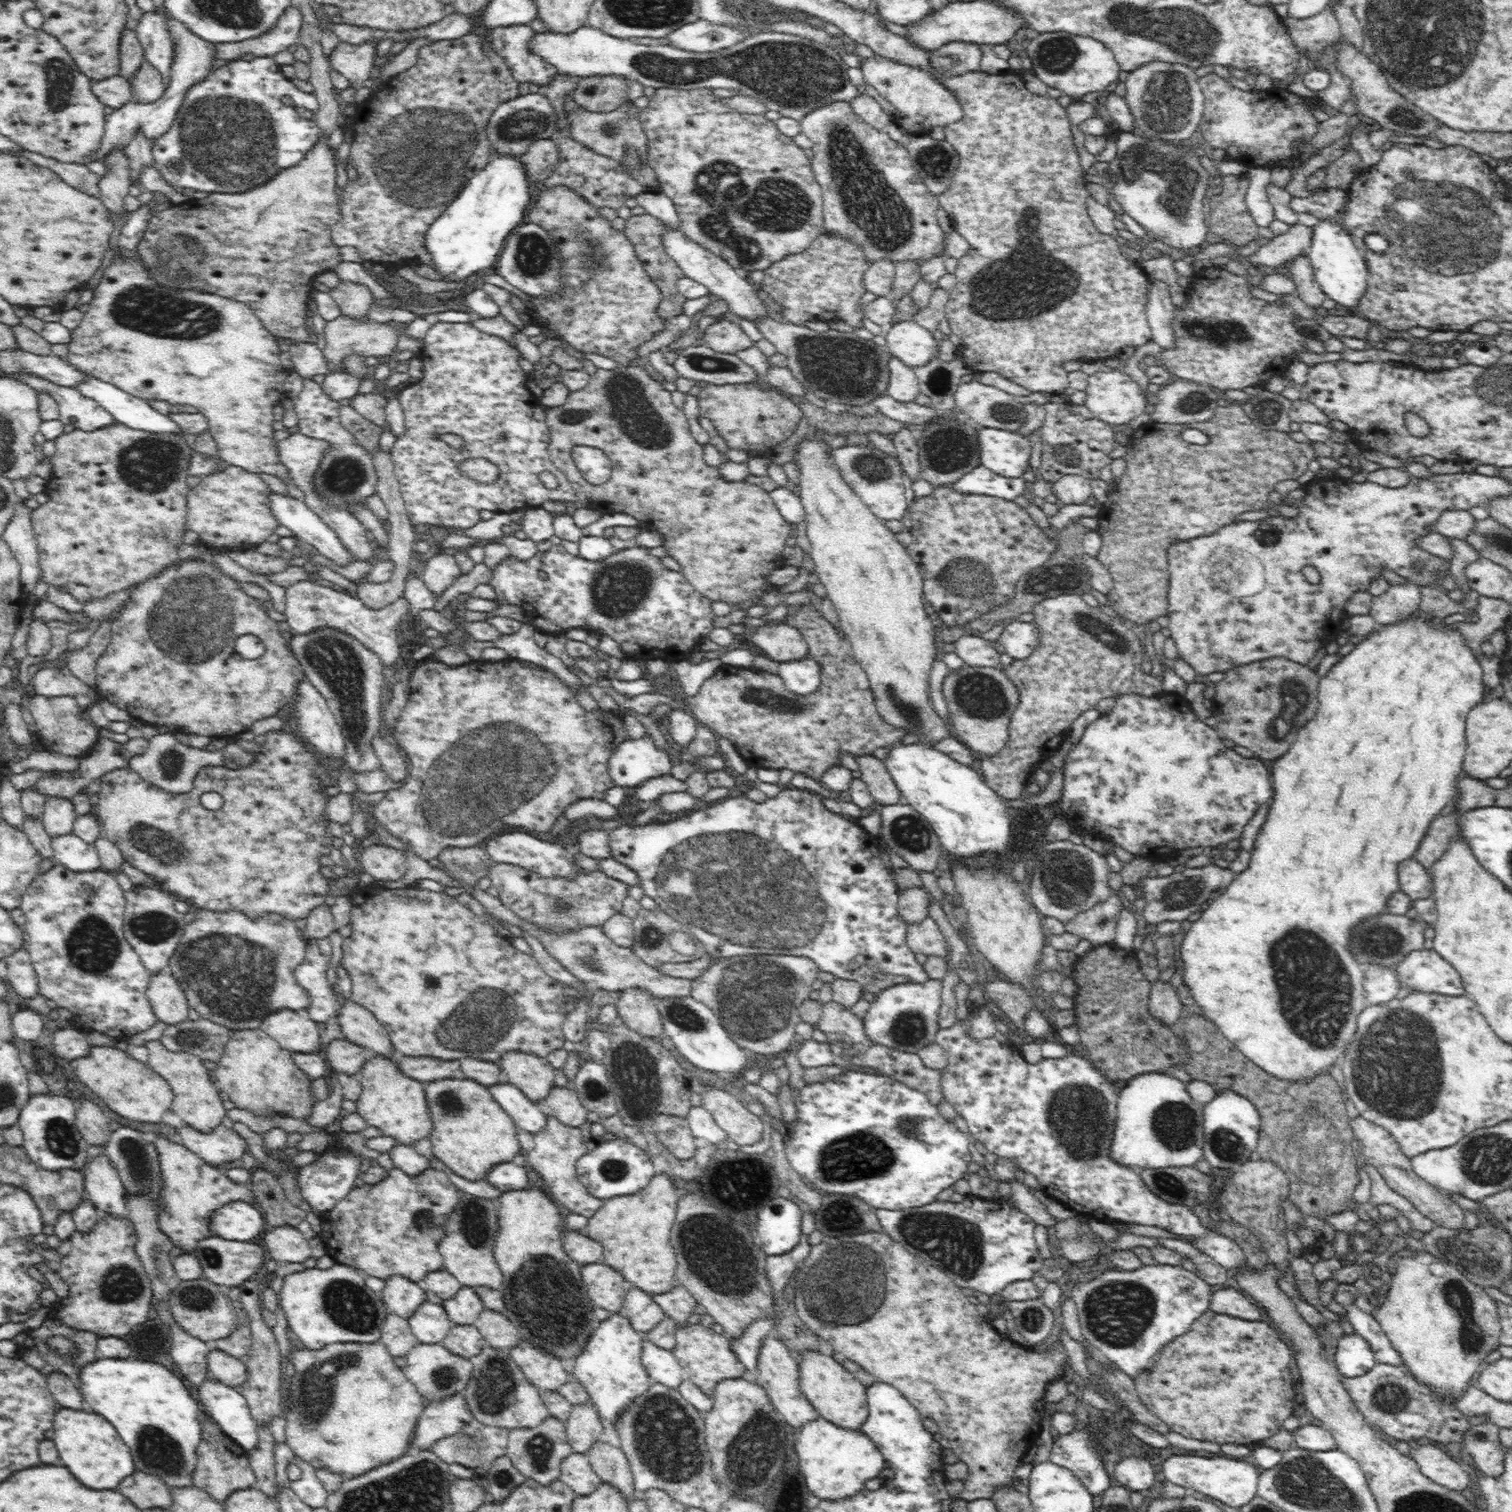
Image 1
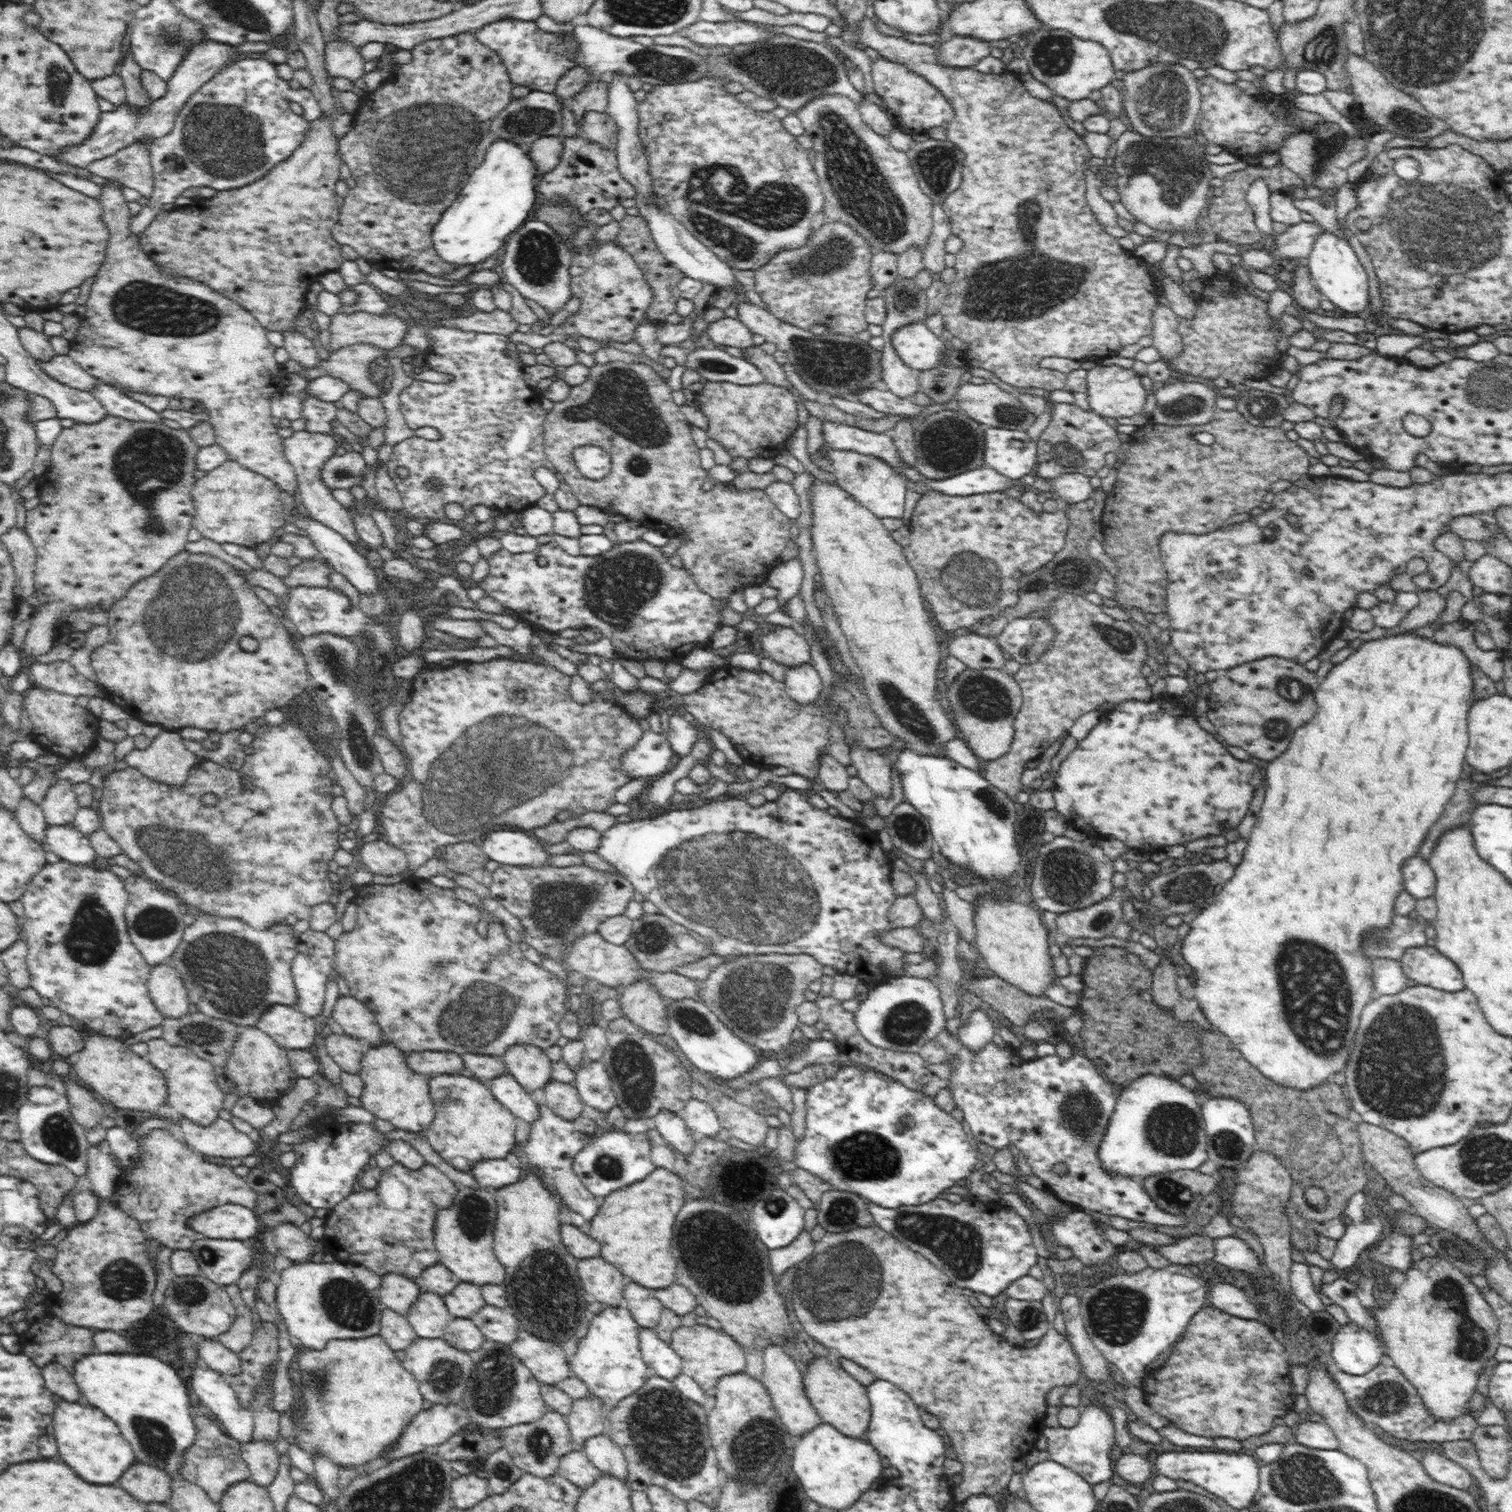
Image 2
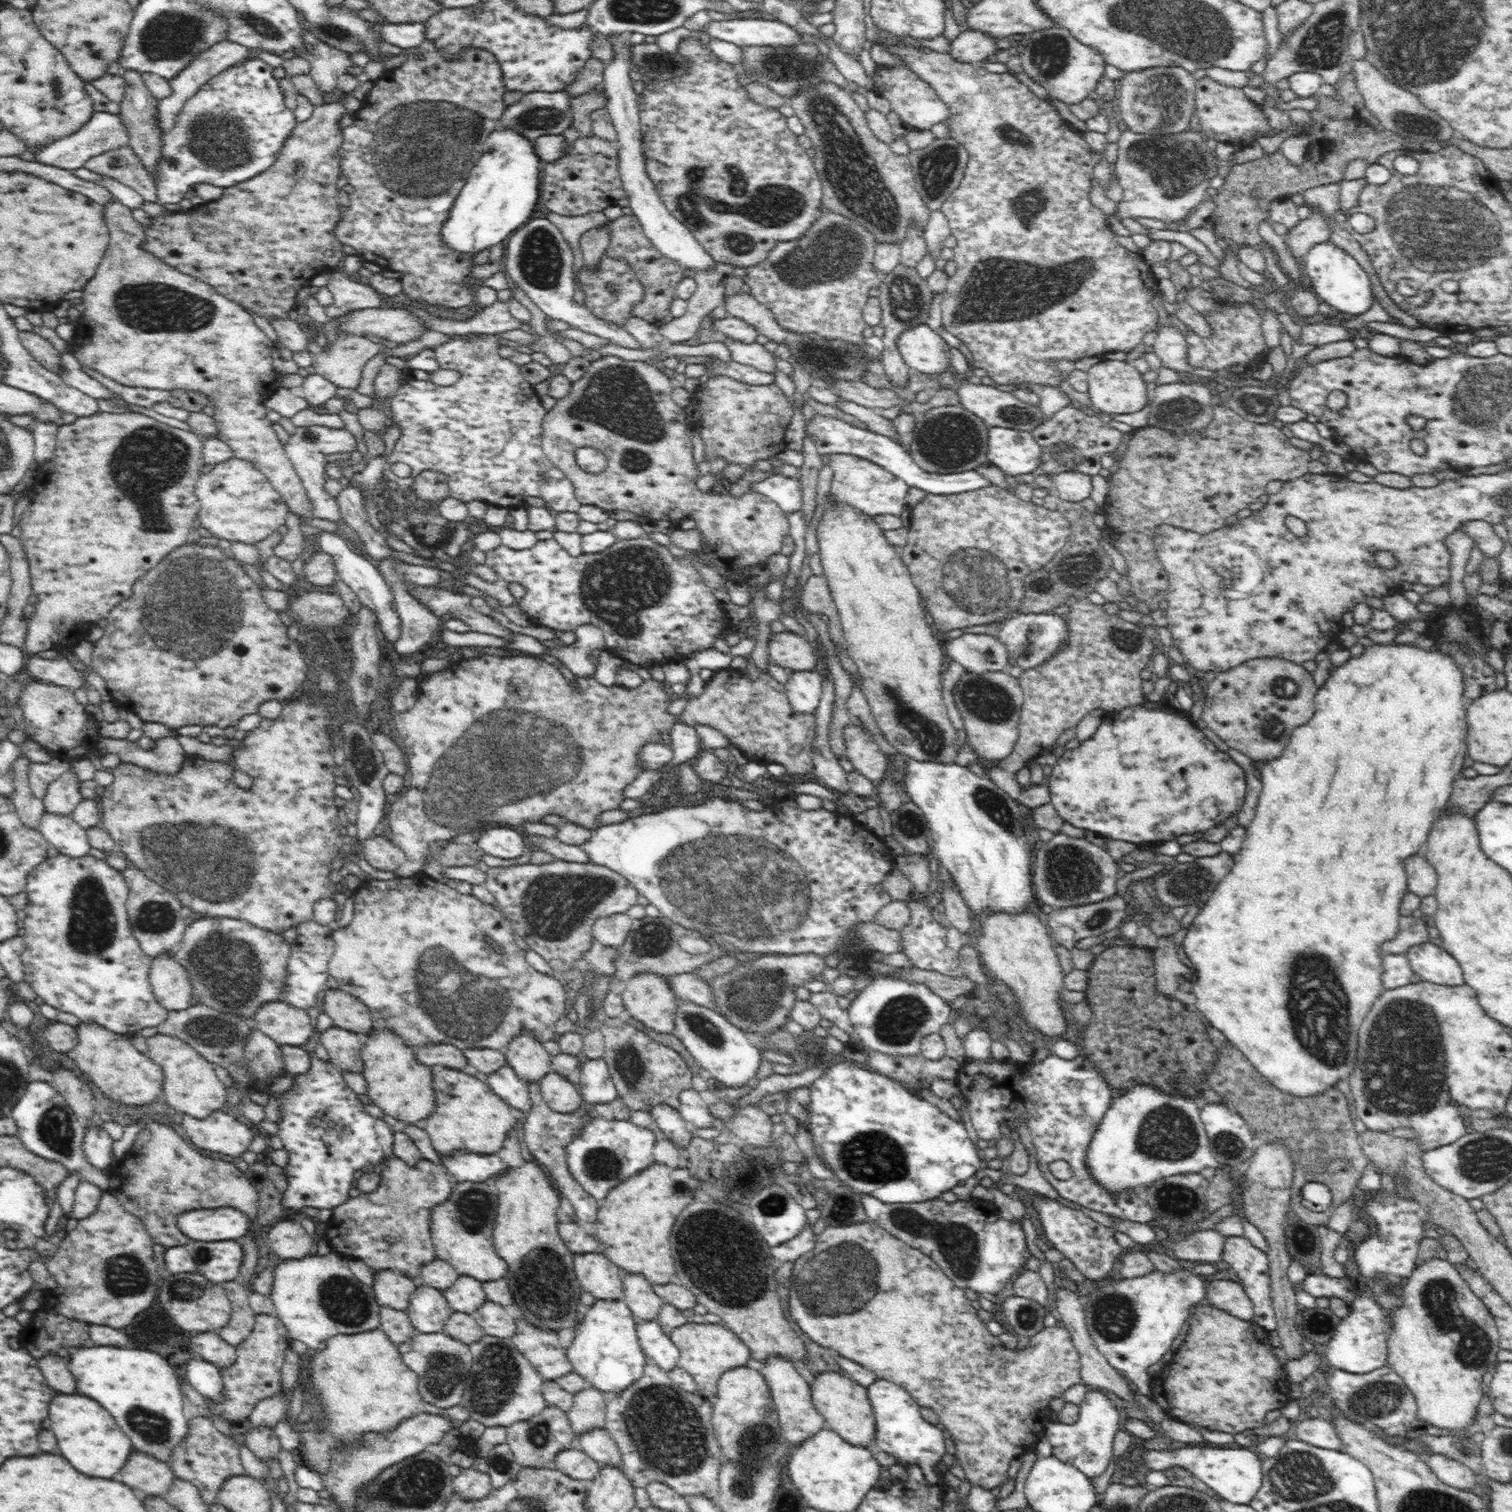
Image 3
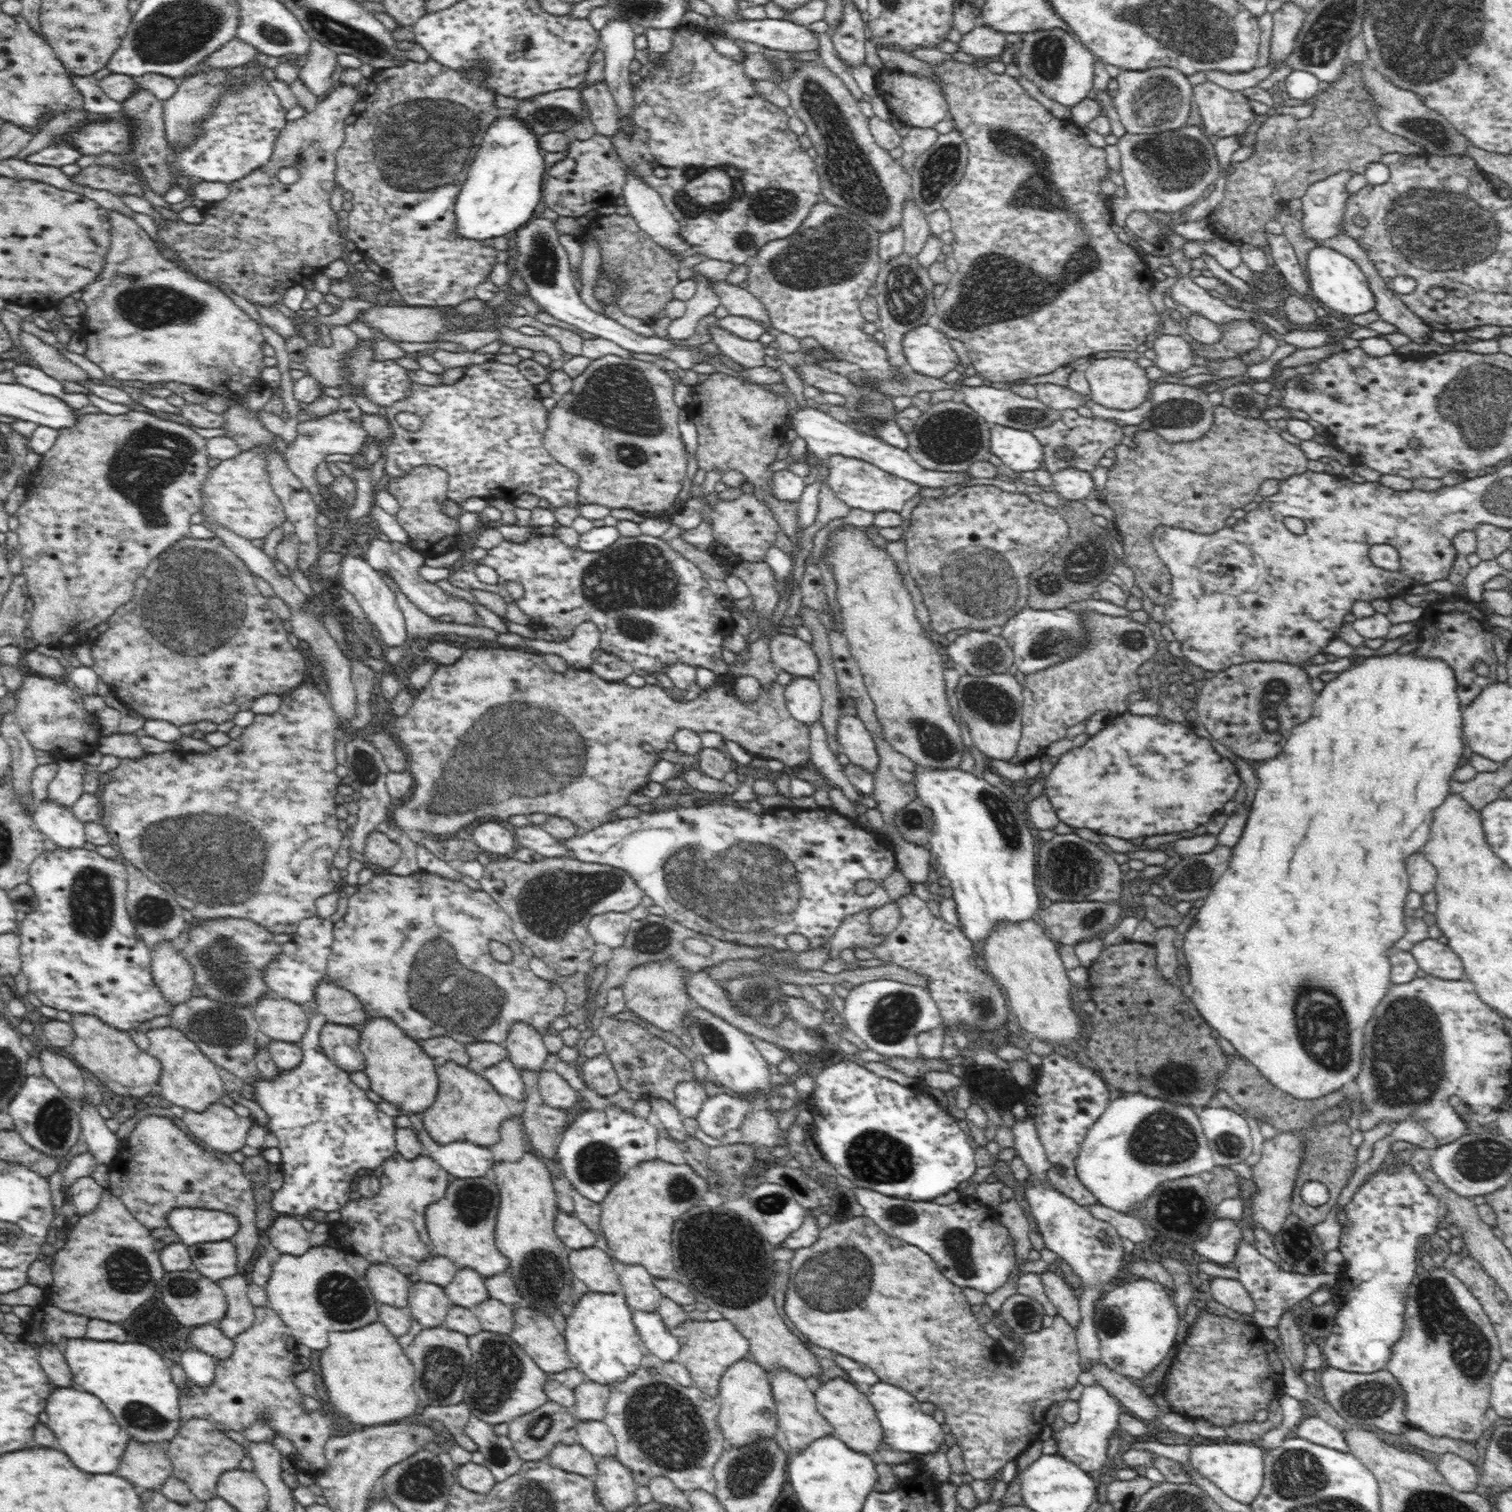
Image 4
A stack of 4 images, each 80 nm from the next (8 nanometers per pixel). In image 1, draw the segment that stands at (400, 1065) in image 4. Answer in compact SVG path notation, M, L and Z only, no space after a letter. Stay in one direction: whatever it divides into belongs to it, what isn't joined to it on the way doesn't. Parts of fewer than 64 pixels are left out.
M376 1054L372 1060L364 1064L355 1077L359 1079L363 1088L363 1093L356 1102L358 1104L356 1110L370 1126L380 1128L386 1136L394 1136L396 1140L400 1140L400 1144L412 1144L424 1136L429 1136L433 1124L430 1121L424 1087L420 1081L404 1077L400 1073L397 1059L391 1060Z

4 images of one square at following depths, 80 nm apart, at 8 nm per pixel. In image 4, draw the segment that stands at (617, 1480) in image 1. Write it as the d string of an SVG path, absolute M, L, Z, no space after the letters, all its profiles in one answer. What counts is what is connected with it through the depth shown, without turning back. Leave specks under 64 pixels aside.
M575 1421L577 1442L597 1460L600 1458L617 1457L616 1439L602 1421Z

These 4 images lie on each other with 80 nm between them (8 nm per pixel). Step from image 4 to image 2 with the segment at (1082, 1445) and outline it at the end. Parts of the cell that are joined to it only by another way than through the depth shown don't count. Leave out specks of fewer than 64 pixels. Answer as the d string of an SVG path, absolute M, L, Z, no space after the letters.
M1099 1401L1084 1402L1080 1411L1078 1424L1072 1428L1046 1427L1042 1434L1047 1438L1047 1452L1050 1453L1051 1460L1074 1470L1090 1486L1094 1486L1104 1481L1110 1481L1113 1475L1111 1452L1116 1449L1114 1422L1109 1412L1110 1409Z

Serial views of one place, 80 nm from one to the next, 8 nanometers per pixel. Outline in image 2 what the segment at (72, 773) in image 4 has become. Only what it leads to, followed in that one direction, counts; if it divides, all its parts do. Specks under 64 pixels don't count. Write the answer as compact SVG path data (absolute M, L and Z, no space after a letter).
M57 779L48 789L40 804L47 825L67 825L75 819L79 804L72 786L70 780Z

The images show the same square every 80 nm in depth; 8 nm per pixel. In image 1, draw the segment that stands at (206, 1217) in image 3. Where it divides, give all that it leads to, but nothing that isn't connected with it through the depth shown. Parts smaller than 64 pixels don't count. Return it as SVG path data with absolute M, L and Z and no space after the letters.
M236 1200L220 1207L212 1216L210 1225L212 1235L226 1240L252 1242L262 1232L264 1222L256 1207L246 1204L244 1200Z

